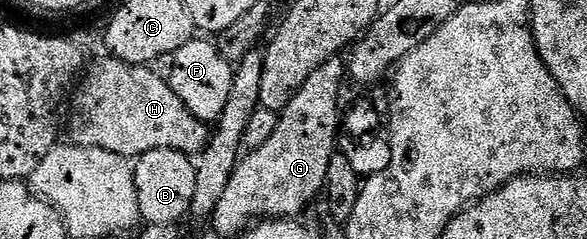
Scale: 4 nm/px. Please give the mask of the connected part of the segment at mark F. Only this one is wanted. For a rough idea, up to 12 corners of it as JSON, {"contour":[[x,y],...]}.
{"contour":[[195,37],[174,51],[172,93],[217,124],[235,64]]}

